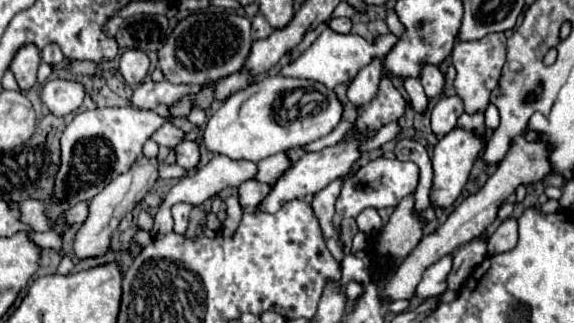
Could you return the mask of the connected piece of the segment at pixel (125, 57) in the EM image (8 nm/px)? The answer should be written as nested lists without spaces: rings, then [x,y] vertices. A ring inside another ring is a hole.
[[[127,49],[119,59],[119,71],[121,71],[125,83],[131,87],[139,85],[147,77],[149,65],[151,65],[149,57],[137,49]]]

